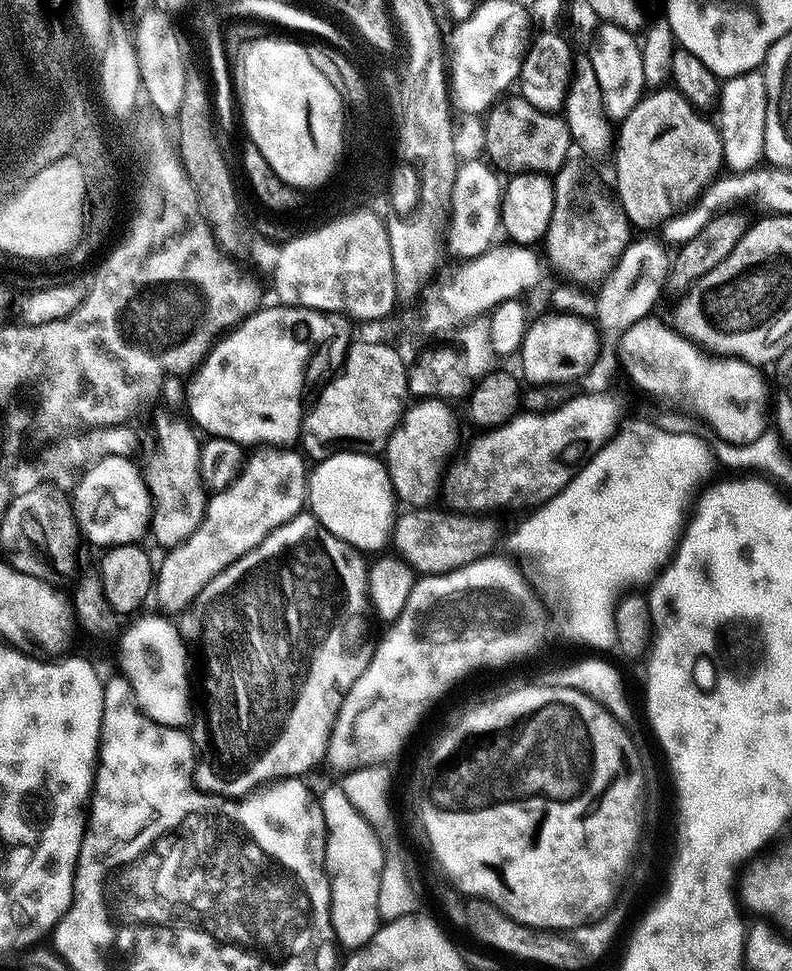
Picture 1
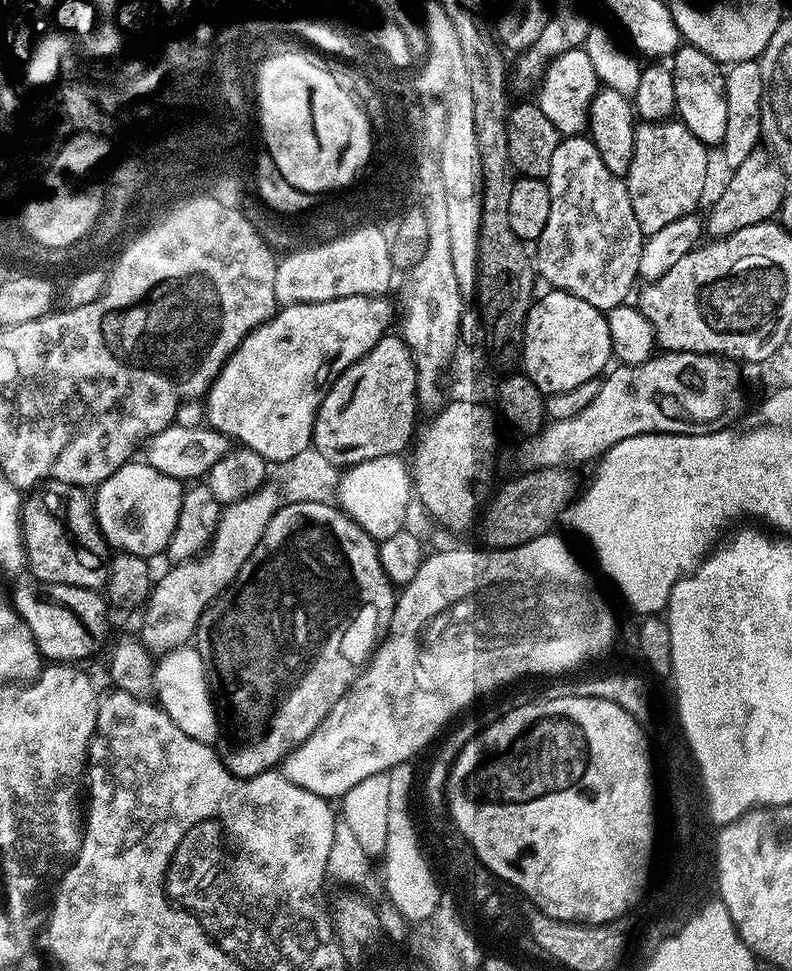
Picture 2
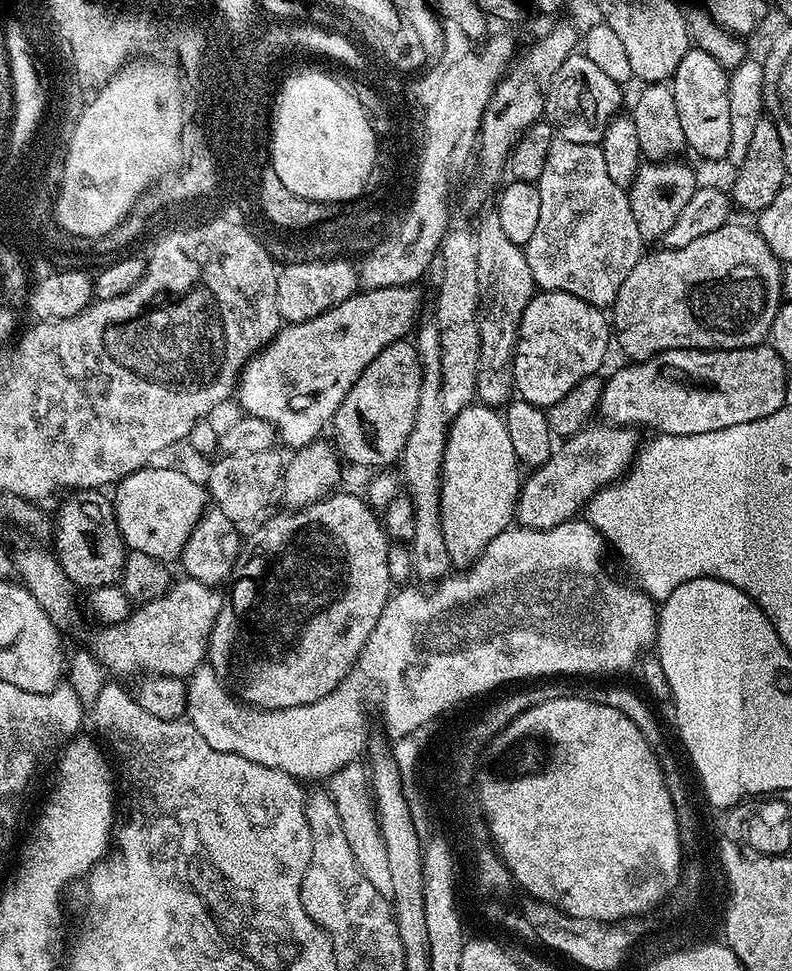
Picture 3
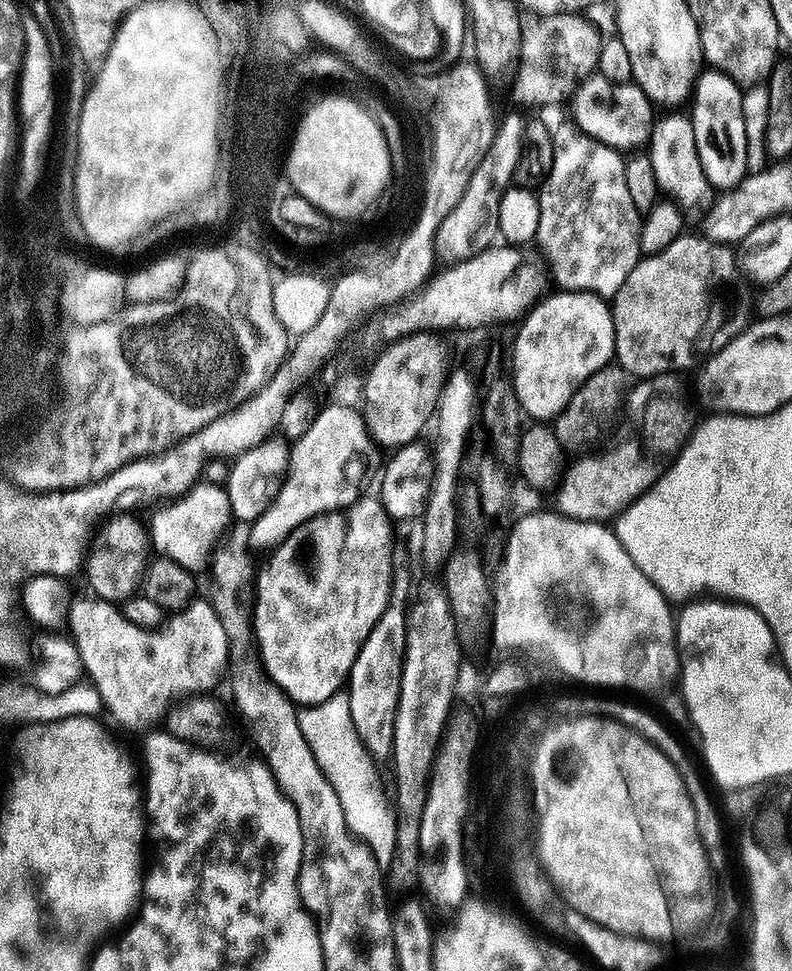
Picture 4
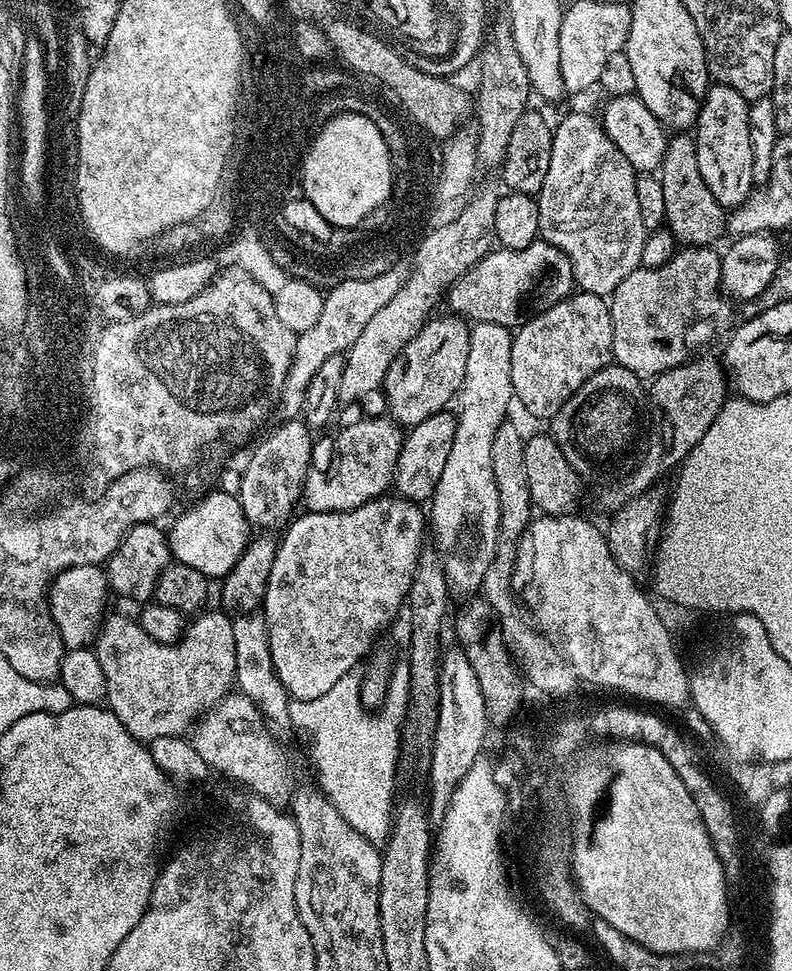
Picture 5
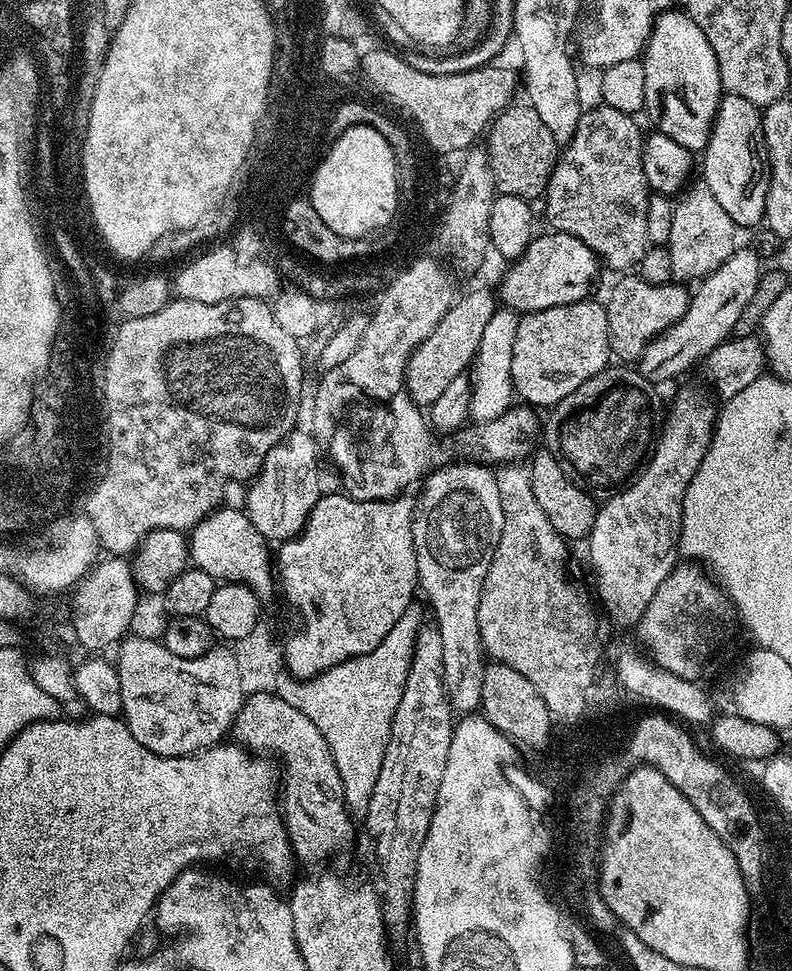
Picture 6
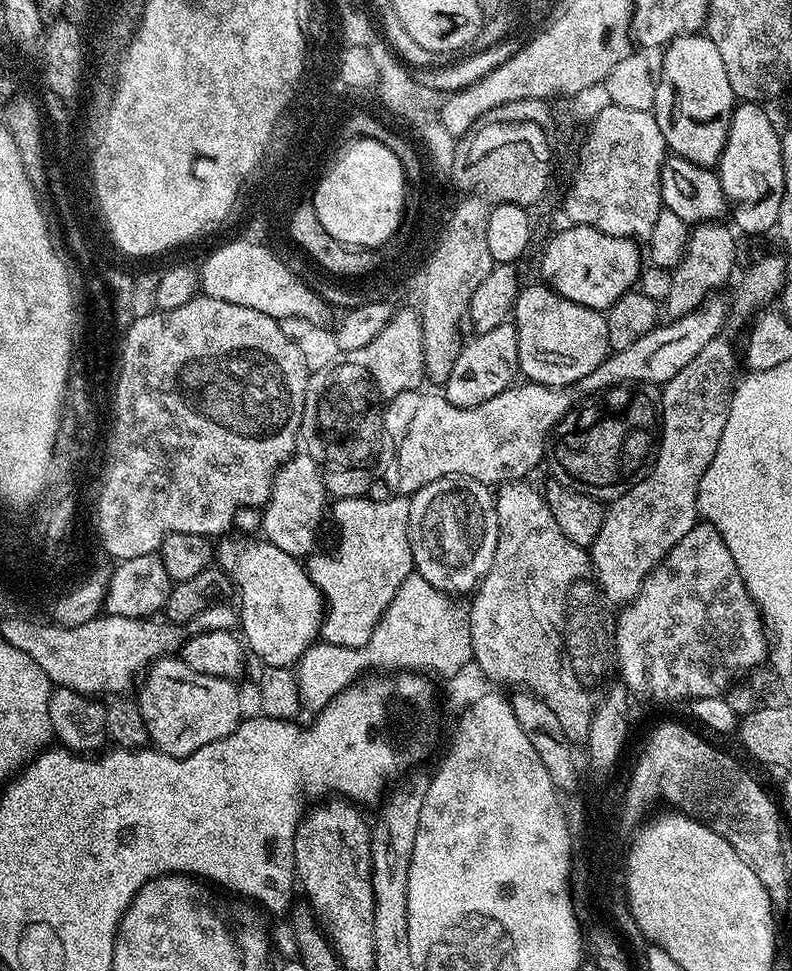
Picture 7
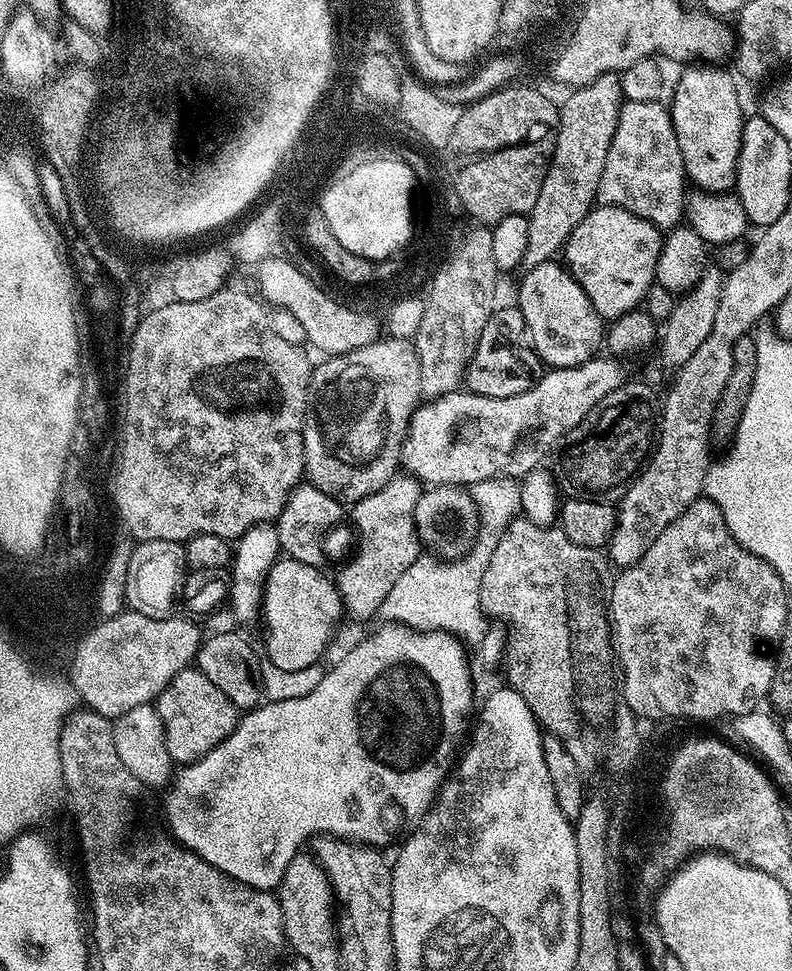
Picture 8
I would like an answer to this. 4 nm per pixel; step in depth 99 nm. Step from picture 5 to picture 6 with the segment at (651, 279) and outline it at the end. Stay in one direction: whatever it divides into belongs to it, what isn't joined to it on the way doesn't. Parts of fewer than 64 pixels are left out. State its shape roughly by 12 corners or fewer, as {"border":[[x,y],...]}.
{"border":[[624,274],[604,304],[608,350],[636,362],[686,314],[683,283]]}

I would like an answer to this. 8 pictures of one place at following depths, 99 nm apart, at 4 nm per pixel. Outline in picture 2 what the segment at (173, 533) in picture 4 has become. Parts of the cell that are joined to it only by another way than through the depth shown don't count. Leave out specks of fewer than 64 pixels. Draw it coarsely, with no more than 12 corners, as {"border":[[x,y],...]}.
{"border":[[123,464],[95,489],[113,549],[152,558],[178,522],[182,484]]}

